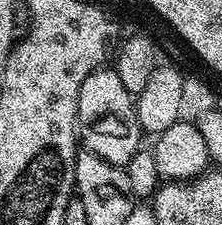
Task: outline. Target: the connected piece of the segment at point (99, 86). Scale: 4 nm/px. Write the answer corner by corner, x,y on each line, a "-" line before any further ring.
104,67
93,71
93,75
89,75
85,83
81,83
77,137
86,152
120,167
125,167
129,159
139,153
141,130
135,110
135,97
125,91
114,68

